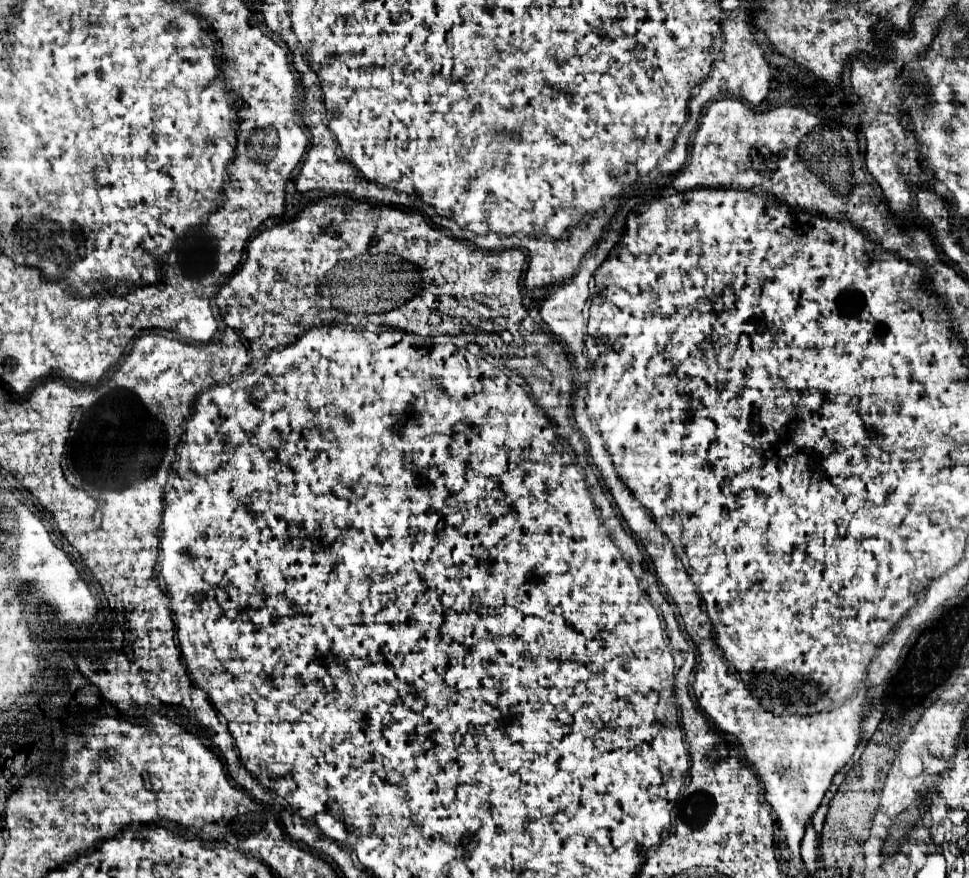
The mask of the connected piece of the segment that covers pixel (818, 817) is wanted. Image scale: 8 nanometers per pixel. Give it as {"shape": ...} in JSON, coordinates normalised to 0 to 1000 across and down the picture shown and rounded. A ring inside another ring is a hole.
{"shape":[[[854,899],[852,908],[848,910],[848,917],[844,919],[844,924],[842,924],[842,928],[838,931],[838,937],[836,937],[836,940],[848,940],[848,937],[850,937],[850,931],[852,931],[852,924],[854,924],[854,912],[859,910],[861,903],[863,903],[863,899]]]}

